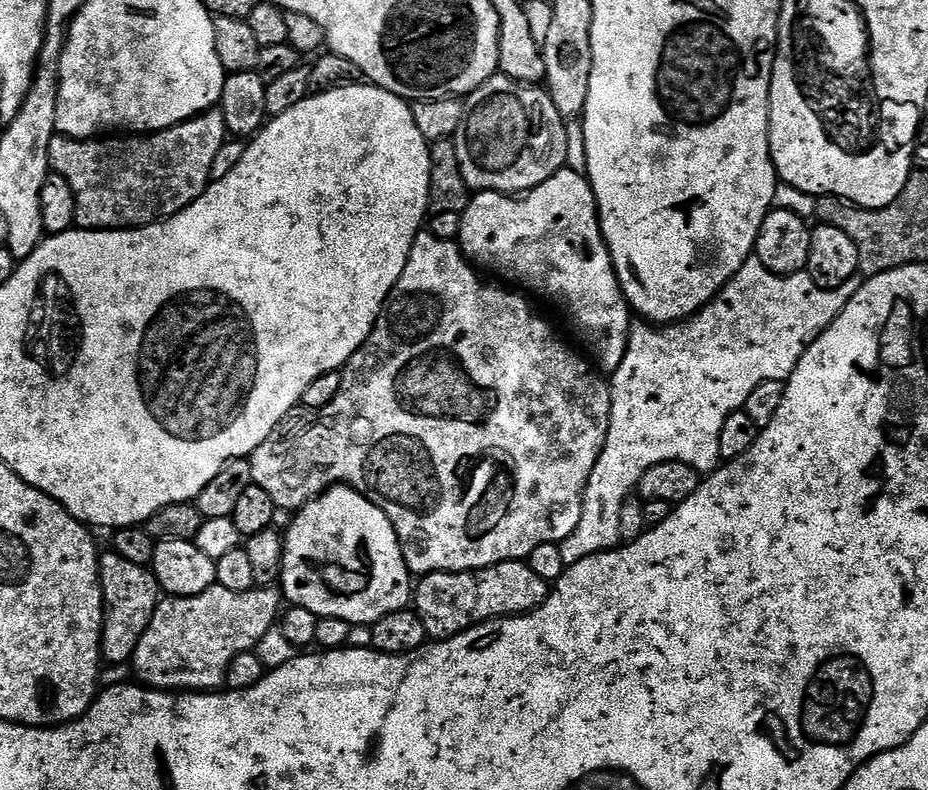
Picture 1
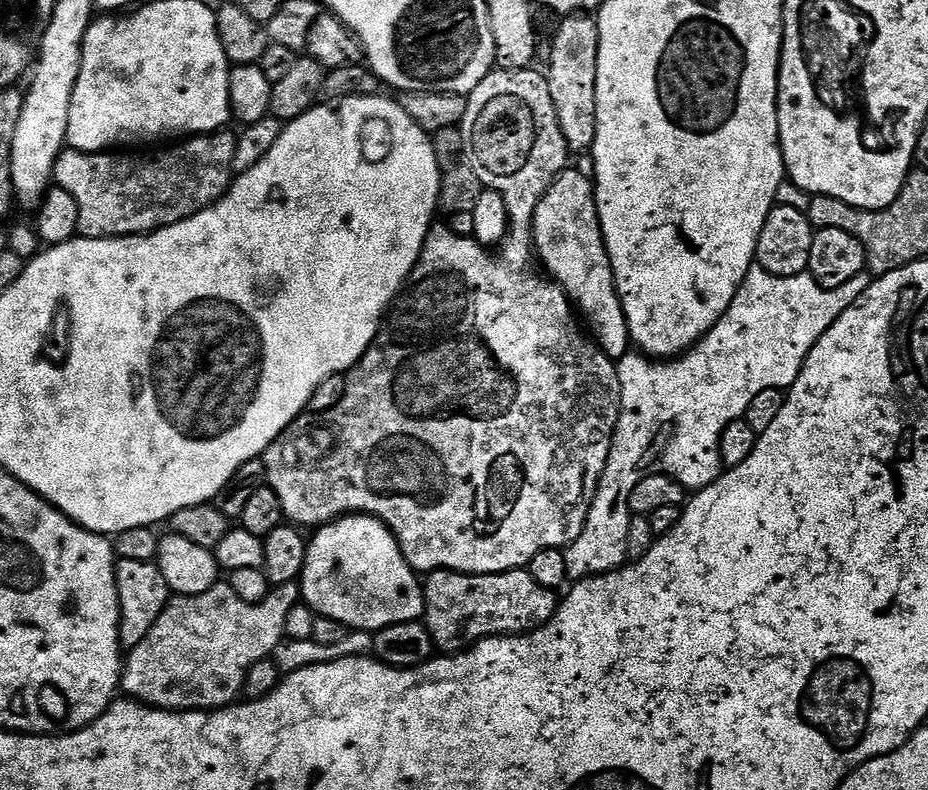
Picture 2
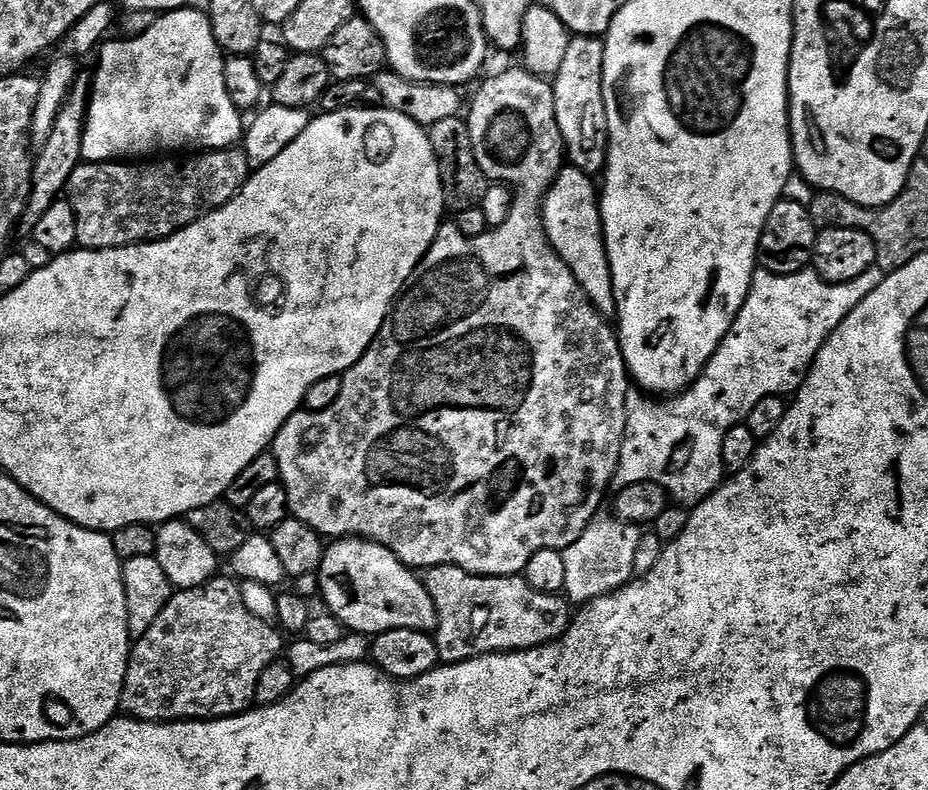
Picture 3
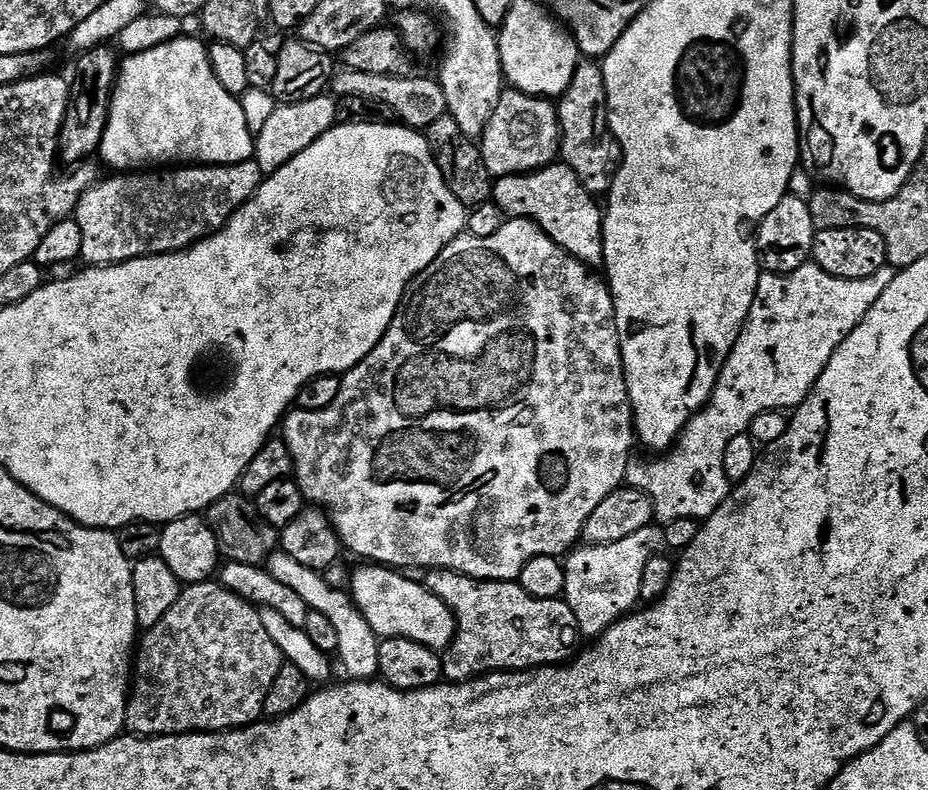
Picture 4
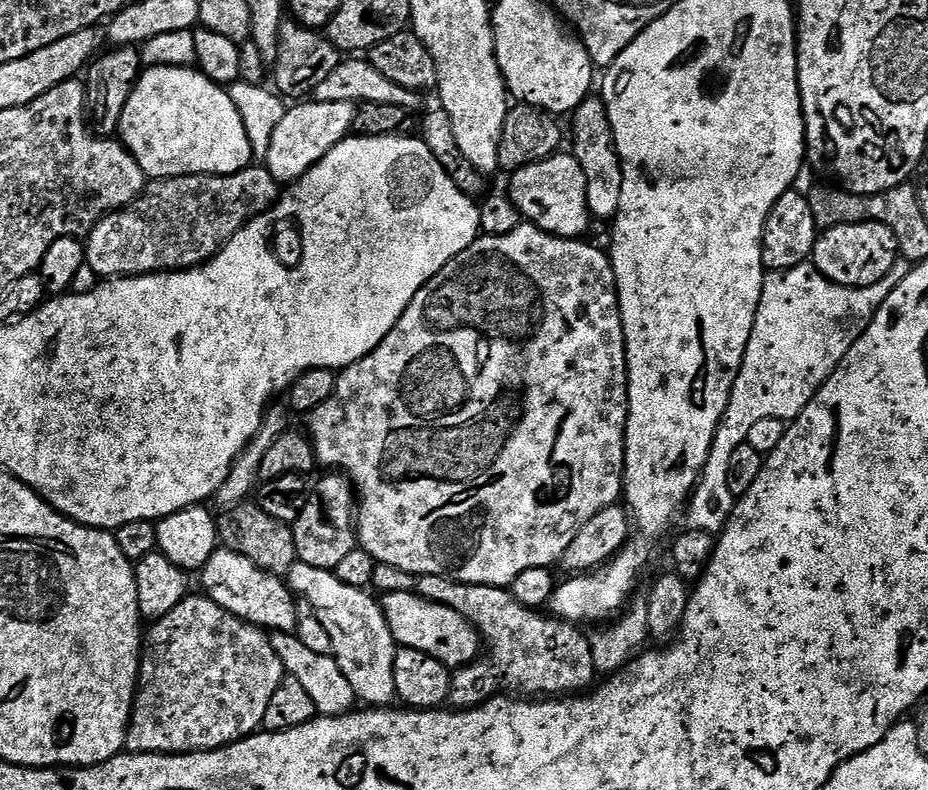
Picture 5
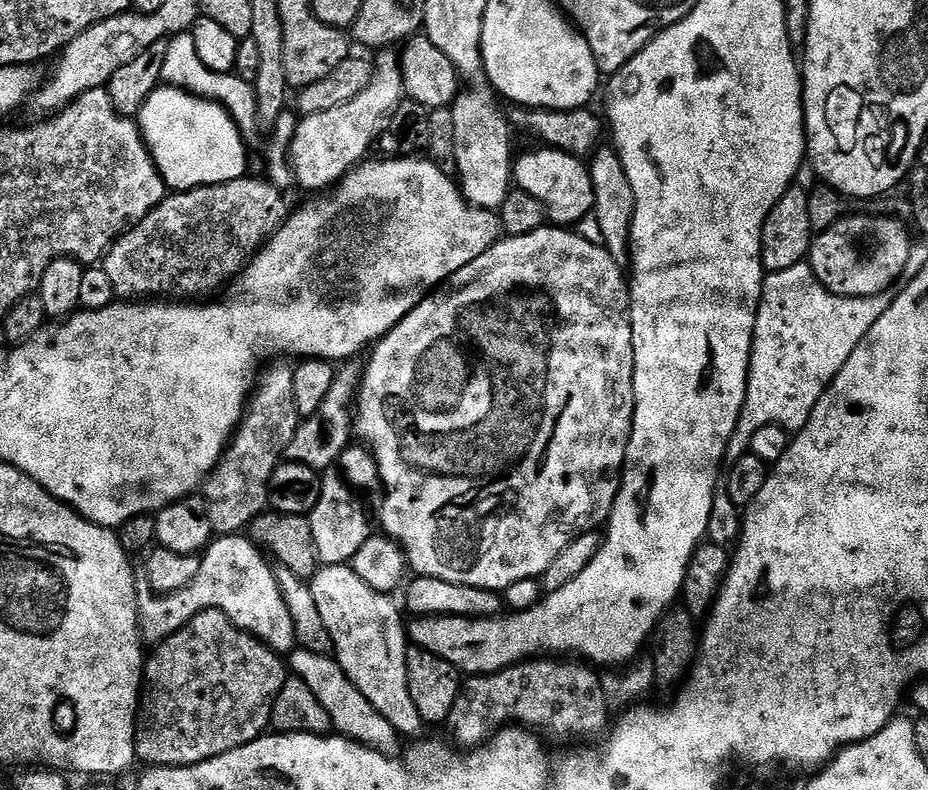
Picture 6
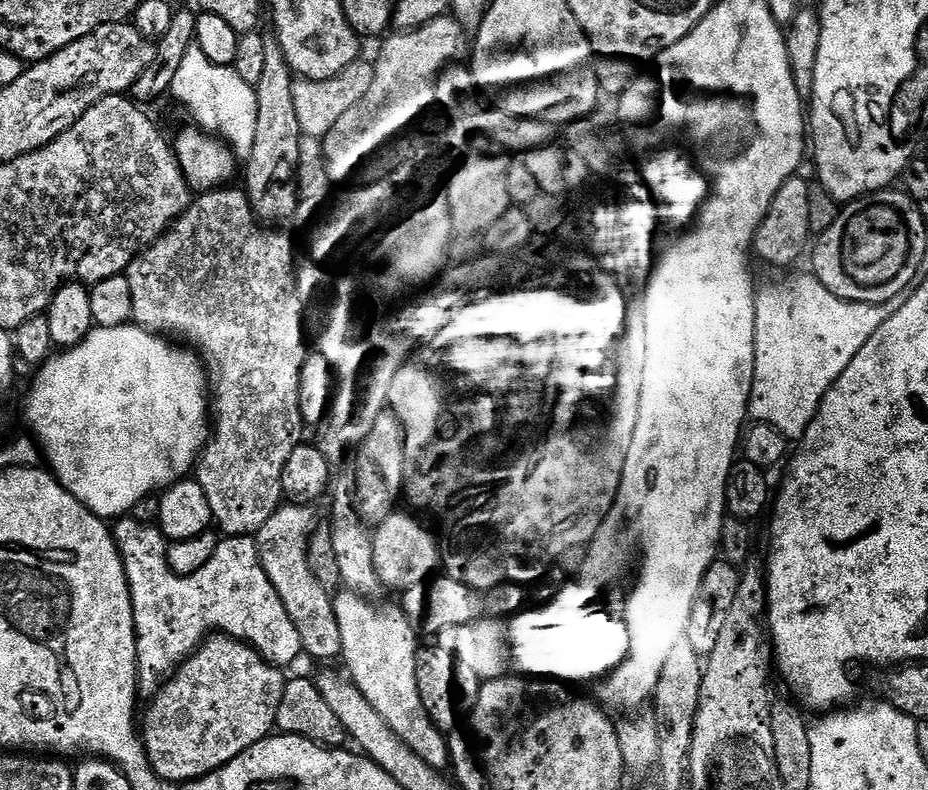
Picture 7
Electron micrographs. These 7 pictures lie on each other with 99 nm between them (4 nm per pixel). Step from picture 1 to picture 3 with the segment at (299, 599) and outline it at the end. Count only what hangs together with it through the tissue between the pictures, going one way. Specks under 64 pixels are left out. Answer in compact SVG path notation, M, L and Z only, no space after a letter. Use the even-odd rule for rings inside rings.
M359 538L337 539L325 547L324 560L320 563L318 575L320 578L319 595L324 596L325 602L328 603L327 611L336 616L345 629L353 633L379 634L395 628L409 628L431 633L436 627L436 607L426 590L423 579L407 564L403 564L386 546Z

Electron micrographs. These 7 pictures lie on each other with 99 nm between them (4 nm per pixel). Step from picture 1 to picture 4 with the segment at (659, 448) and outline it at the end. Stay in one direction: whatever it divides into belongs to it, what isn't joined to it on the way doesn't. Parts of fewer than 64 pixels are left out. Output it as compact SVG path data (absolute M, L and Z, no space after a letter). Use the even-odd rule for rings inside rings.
M814 262L804 264L798 270L787 274L761 275L752 308L744 321L744 328L736 340L736 346L732 348L728 361L724 363L724 368L716 380L712 399L693 415L691 422L680 431L679 440L667 449L663 458L652 458L656 460L650 461L649 464L629 463L627 487L639 488L656 502L669 500L670 503L676 504L677 513L691 514L700 522L707 520L730 494L730 481L726 478L724 469L724 455L726 446L730 446L730 438L745 435L753 418L758 414L799 408L812 392L816 379L826 370L838 345L860 325L862 318L866 318L866 314L874 306L876 299L884 293L893 275L893 269L885 266L870 278L843 280L824 272ZM644 532L630 534L622 542L585 543L567 553L564 566L562 599L573 610L576 625L583 637L598 638L614 621L629 615L641 603L642 572L646 559Z

